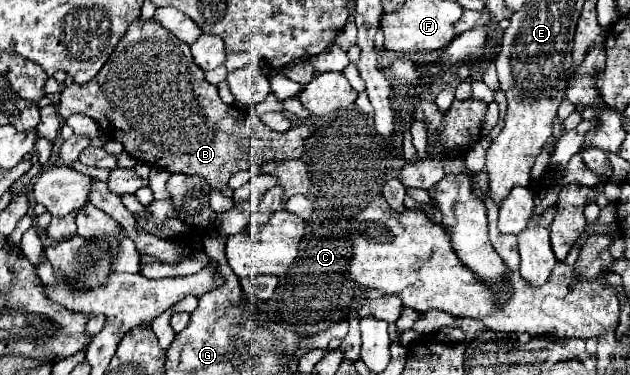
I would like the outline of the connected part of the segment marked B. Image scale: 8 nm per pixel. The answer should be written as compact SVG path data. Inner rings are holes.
M138 17L128 27L128 33L116 45L116 53L112 53L112 61L100 69L100 73L84 83L72 83L60 93L58 113L62 119L68 119L74 113L82 113L92 117L100 131L116 139L124 145L124 149L140 163L148 163L150 167L168 169L172 173L186 173L204 177L212 189L222 191L228 187L228 181L238 171L244 171L252 165L260 165L260 161L270 159L300 159L304 153L304 141L314 133L314 125L294 125L292 129L278 133L266 127L254 111L244 111L238 105L222 103L216 85L210 85L204 79L204 71L192 61L190 47L180 39L172 37L156 19Z

